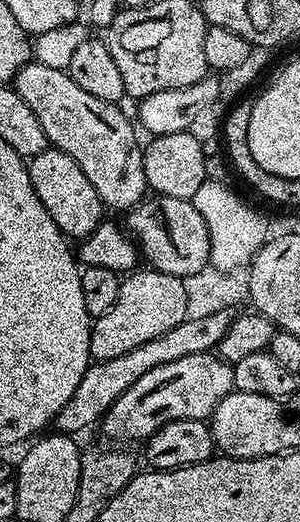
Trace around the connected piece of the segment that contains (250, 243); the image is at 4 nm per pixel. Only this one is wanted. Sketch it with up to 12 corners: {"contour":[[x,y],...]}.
{"contour":[[230,185],[190,200],[209,228],[209,266],[239,272],[268,241],[266,220]]}

